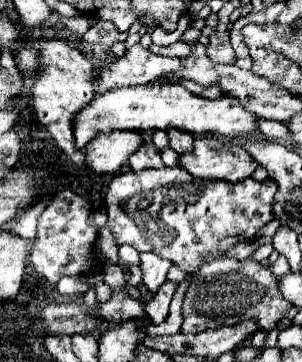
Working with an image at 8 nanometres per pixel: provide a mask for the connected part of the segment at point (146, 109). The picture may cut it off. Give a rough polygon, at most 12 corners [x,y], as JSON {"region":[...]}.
{"region":[[177,82],[115,88],[75,116],[77,148],[97,132],[179,128],[259,134],[235,96]]}

